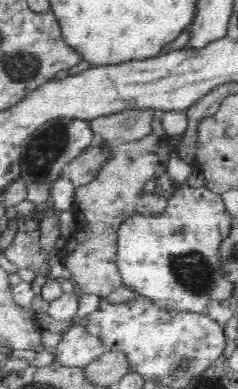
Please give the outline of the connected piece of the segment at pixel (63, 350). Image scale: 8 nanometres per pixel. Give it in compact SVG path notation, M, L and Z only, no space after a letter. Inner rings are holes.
M73 326L61 336L56 349L56 360L66 366L86 367L105 352L100 335L91 333L86 326Z

